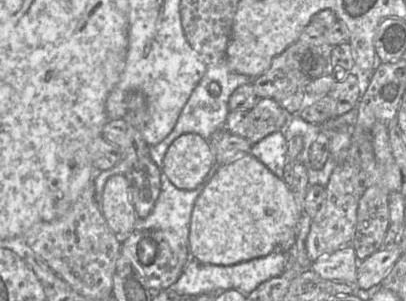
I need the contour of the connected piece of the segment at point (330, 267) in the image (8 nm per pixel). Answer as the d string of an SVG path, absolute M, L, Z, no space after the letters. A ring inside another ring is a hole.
M352 245L338 249L311 264L311 270L321 278L356 284L358 259Z

